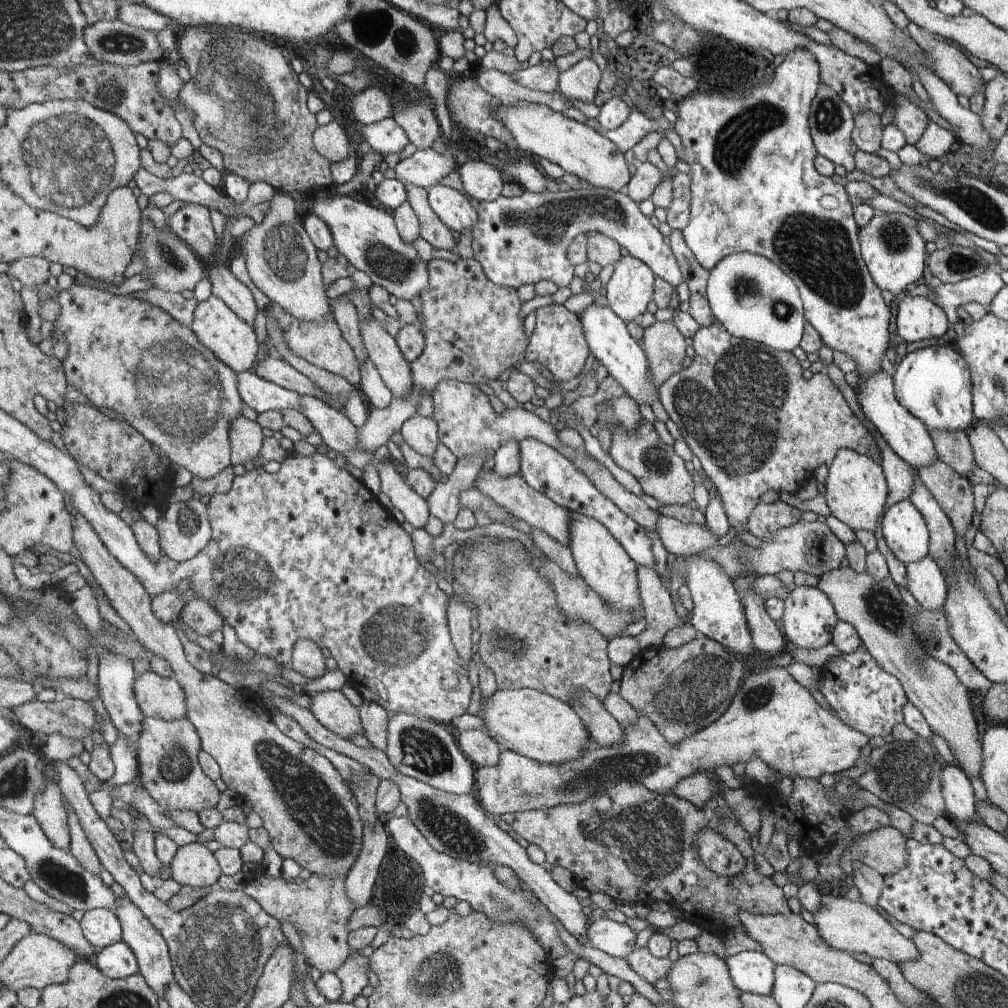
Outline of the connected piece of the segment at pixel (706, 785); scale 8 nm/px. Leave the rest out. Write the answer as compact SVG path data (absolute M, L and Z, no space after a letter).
M704 773L690 774L690 777L682 778L677 786L674 786L672 794L676 794L678 798L688 799L689 802L696 804L698 807L704 806L704 802L708 802L710 798L720 794L718 788L711 776Z

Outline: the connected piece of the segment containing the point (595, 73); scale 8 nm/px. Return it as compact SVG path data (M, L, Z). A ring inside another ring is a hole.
M600 54L586 56L560 73L558 90L572 100L594 103L602 72L602 63L597 61L597 57L600 57Z

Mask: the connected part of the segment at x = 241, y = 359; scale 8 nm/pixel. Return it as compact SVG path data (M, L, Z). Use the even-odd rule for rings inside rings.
M211 295L203 302L199 302L194 310L194 322L192 322L191 330L198 336L198 340L212 351L221 363L232 368L238 374L243 371L249 371L256 356L258 356L258 340L256 340L256 332L252 330L252 326L245 322L240 316L234 313L220 298Z

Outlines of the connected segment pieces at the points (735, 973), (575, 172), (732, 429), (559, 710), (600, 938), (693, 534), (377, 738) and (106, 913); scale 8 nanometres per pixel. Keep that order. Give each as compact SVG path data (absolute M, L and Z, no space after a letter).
M738 951L726 958L729 974L741 993L771 995L777 964L763 951Z
M516 102L512 106L501 105L497 116L513 132L514 147L548 159L560 166L564 173L586 180L591 187L623 192L628 185L629 166L624 159L624 153L614 145L614 142L585 123L582 124L560 112L550 110L548 106L526 104L526 102Z
M719 321L700 327L692 341L696 353L692 364L670 376L658 388L659 399L721 495L730 527L736 532L731 544L744 546L740 534L749 532L746 528L748 518L766 490L796 494L806 480L814 477L816 468L821 465L830 468L842 448L870 458L877 452L880 454L874 436L852 412L842 392L825 371L805 380L801 362L793 352L778 352L758 342L736 338Z
M530 688L496 690L492 698L480 704L478 716L500 748L545 764L562 764L580 758L592 738L581 716L568 703Z
M604 917L592 922L586 932L594 948L620 959L629 957L633 953L638 938L628 924L620 924Z
M660 514L656 526L659 540L665 550L676 557L690 557L719 543L718 536L708 530L707 524L688 524Z
M365 701L358 706L361 714L361 723L365 726L364 736L370 740L370 745L385 751L386 738L388 735L388 712L376 704Z
M98 908L87 911L80 921L86 939L99 950L122 941L120 920L114 911Z

